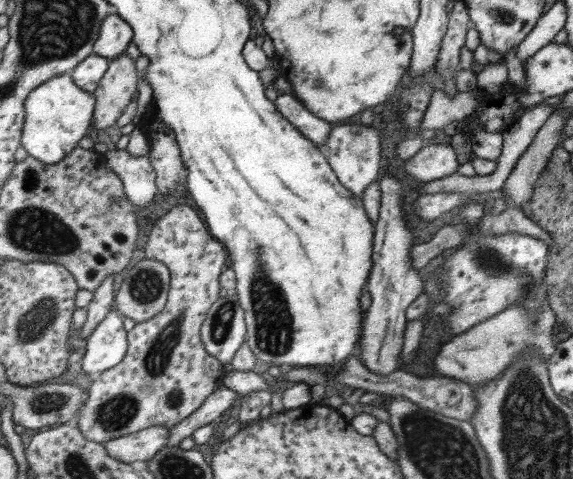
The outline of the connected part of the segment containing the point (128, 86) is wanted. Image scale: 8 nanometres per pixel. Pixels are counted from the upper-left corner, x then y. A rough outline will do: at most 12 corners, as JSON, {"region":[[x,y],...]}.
{"region":[[135,60],[110,62],[96,95],[96,130],[119,121],[137,93]]}

